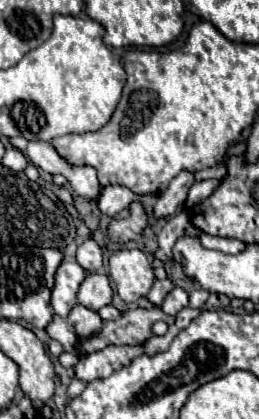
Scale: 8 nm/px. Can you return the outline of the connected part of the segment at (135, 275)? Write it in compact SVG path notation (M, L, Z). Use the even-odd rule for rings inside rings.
M121 249L109 257L109 273L125 303L137 303L155 283L153 267L143 251Z

